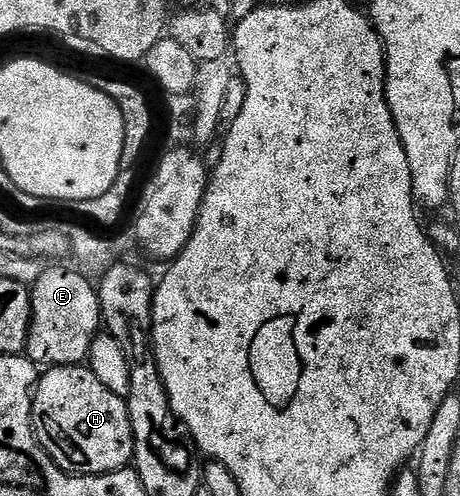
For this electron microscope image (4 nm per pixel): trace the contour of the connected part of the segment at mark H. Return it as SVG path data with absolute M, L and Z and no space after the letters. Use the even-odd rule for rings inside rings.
M66 364L62 368L46 368L39 375L38 382L34 386L32 418L34 419L34 433L40 442L40 446L54 459L56 466L60 466L65 472L79 476L103 476L109 472L118 472L120 469L127 467L134 459L134 435L132 434L132 422L126 409L125 399L112 394L112 390L108 390L108 386L104 386L104 382L100 382L100 378L96 378L96 374L92 374L89 367Z

